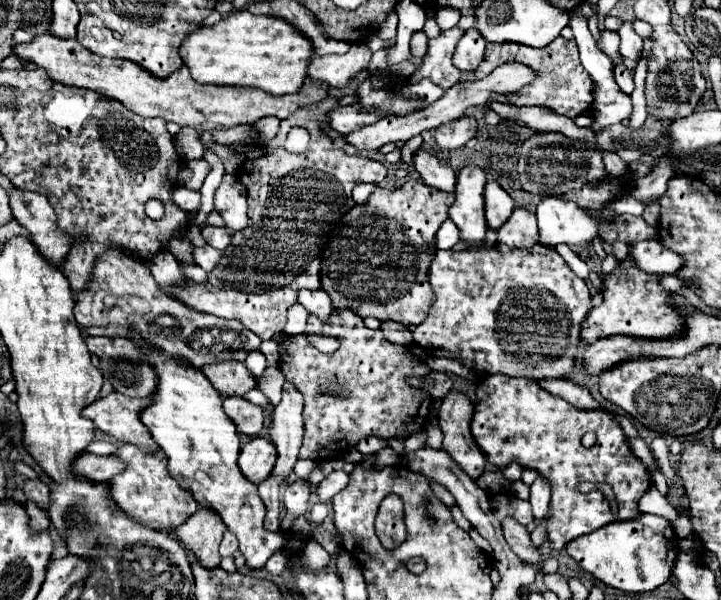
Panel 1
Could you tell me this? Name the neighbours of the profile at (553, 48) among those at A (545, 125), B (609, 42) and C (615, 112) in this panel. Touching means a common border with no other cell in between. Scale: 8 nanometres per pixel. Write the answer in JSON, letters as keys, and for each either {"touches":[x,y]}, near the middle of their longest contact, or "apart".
{"A":{"touches":[542,106]},"B":"apart","C":{"touches":[586,72]}}

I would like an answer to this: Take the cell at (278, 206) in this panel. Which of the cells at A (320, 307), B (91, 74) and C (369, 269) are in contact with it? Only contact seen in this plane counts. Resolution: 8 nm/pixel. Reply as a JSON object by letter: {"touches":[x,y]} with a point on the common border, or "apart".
{"A":{"touches":[304,289]},"B":{"touches":[304,106]},"C":{"touches":[326,241]}}

